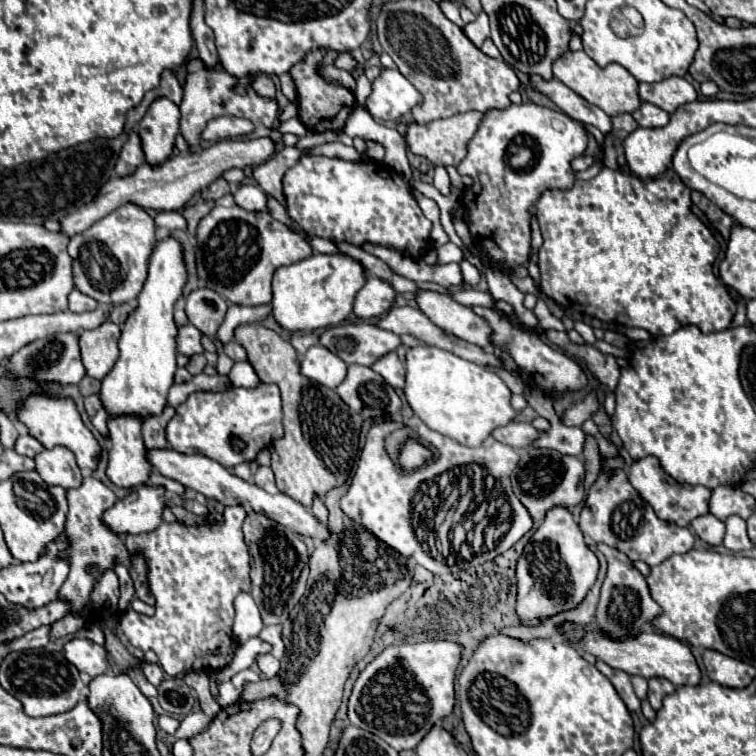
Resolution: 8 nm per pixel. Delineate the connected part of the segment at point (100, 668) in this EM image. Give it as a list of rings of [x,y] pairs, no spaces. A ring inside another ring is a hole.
[[[74,638],[68,644],[64,644],[64,647],[70,655],[77,675],[80,675],[78,670],[86,672],[92,678],[108,672],[108,658],[104,646],[98,646],[86,638]]]

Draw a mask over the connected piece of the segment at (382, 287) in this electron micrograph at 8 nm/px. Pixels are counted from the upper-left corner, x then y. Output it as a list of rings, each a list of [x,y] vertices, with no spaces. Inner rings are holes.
[[[374,276],[366,280],[366,284],[358,290],[354,298],[352,314],[360,320],[374,320],[392,308],[394,298],[396,298],[394,288]]]

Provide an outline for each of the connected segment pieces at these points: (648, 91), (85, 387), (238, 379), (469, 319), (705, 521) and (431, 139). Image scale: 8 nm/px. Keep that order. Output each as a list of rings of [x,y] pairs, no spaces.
[[[670,76],[666,80],[660,80],[654,84],[642,82],[640,84],[640,98],[644,102],[650,102],[650,104],[666,110],[668,114],[672,114],[678,106],[694,102],[698,98],[698,92],[686,78]]]
[[[84,376],[82,380],[80,380],[80,392],[82,392],[82,396],[92,396],[92,394],[98,394],[100,392],[100,380],[94,380],[94,378],[90,378],[90,376]]]
[[[248,361],[234,364],[228,378],[234,386],[248,386],[248,388],[254,388],[260,382],[260,378],[256,376],[256,372],[252,370],[252,366],[248,364]]]
[[[418,292],[418,304],[436,326],[444,326],[450,334],[464,338],[476,346],[490,346],[492,328],[490,324],[476,314],[470,306],[462,306],[452,298],[438,292]]]
[[[712,514],[700,516],[692,522],[692,530],[710,546],[720,546],[724,538],[724,524],[718,518],[712,518]]]
[[[466,112],[466,114],[456,114],[444,120],[436,120],[430,124],[410,124],[406,132],[406,144],[408,148],[428,160],[434,166],[458,166],[464,158],[464,150],[468,140],[476,134],[484,118],[484,112]]]

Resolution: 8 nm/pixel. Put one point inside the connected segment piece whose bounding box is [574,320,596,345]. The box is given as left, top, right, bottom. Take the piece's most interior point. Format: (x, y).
(586, 331)

